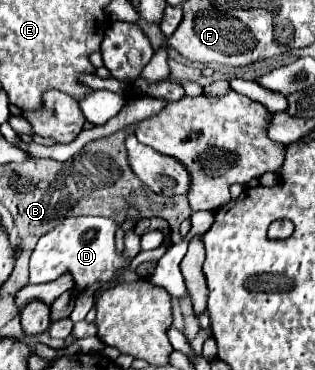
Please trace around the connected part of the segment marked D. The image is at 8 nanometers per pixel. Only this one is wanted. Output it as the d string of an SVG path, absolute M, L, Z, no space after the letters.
M67 218L63 228L55 226L53 232L39 238L29 258L29 284L51 282L65 272L73 276L81 290L91 286L95 280L101 280L101 284L105 284L105 280L113 280L115 272L129 264L129 258L121 258L121 254L115 252L115 232L115 218Z

